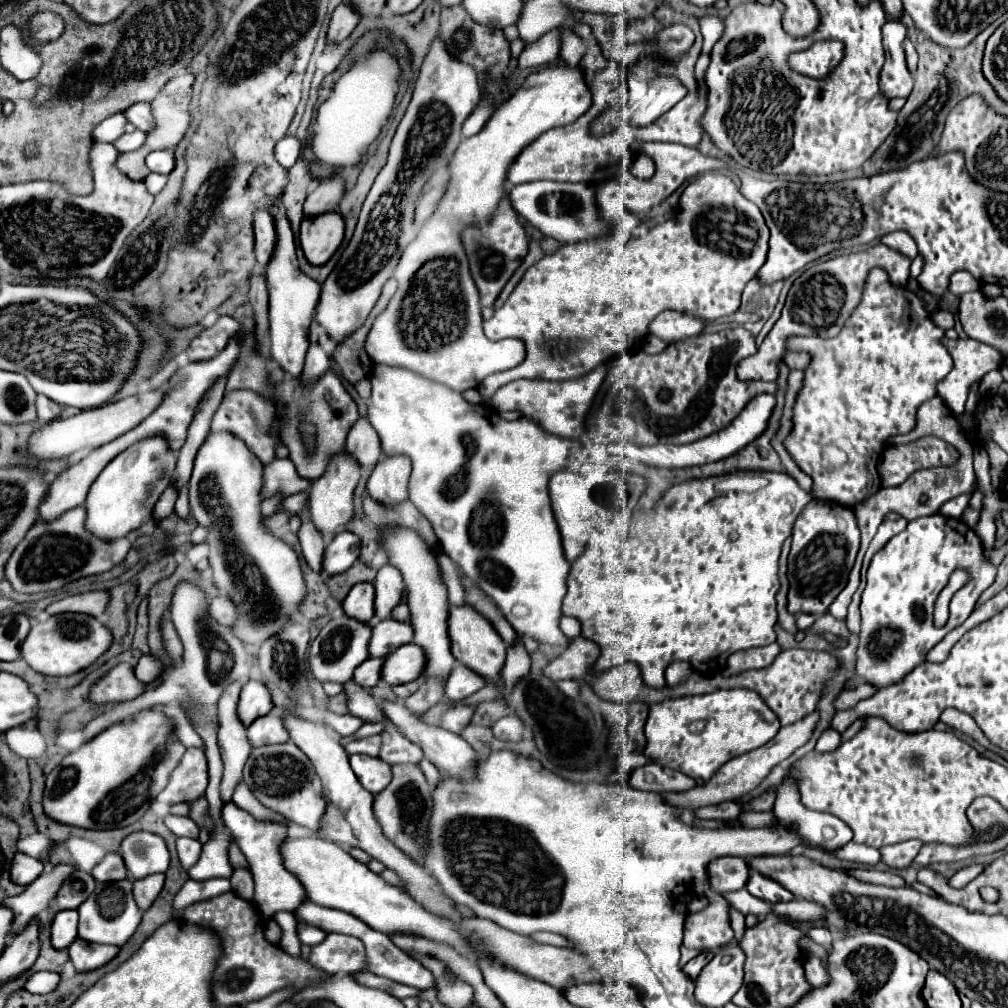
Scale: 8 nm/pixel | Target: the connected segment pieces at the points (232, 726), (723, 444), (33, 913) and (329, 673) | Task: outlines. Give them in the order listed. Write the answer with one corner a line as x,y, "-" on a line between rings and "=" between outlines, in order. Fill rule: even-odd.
233,682
225,688
217,702
219,714
219,750
225,764
223,782
221,782
221,800
231,802
231,794
237,782
241,782
241,770
251,752
251,744
245,736
247,728
237,718
237,700
241,692
241,682
=
757,394
741,412
739,416
725,426
719,432
713,432
693,444
687,446
637,446
629,442
629,450
627,450
627,458
633,460
633,452
637,452
637,456
641,456
641,462
647,466
661,466
661,468
689,468
689,466
701,466
707,462
717,462
723,460
735,452
739,452
743,446
747,446
751,440
755,440
767,426
767,420
771,416
771,410
775,406
775,396
773,394
=
59,864
49,874
41,874
35,882
31,882
21,894
5,898
3,906
13,912
11,922
11,936
17,936
23,928
27,928
29,920
37,918
43,908
49,906
53,896
57,894
57,888
61,886
61,880
71,872
71,866
=
343,614
333,616
331,622
327,626
321,628
319,636
311,642
309,648
309,670
313,674
315,680
319,680
321,684
325,682
337,682
337,684
345,684
349,678
353,678
353,670
367,660
367,644
369,644
369,624
361,624
353,618
345,618

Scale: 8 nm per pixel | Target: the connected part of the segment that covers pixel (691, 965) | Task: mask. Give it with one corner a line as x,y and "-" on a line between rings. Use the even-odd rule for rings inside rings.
703,952
703,954
699,954
697,958
693,958
693,960
689,960
685,966
683,966
683,972
691,978
691,980
695,980
697,976
699,976
699,972
701,972
701,968
709,962
713,958
713,952

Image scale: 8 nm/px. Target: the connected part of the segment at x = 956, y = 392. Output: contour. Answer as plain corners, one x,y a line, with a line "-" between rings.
943,338
941,344
953,358
953,370
937,384
937,396
951,406
951,412
963,412
969,386
981,380
987,372
997,370
1003,364
1003,356
995,348
977,340

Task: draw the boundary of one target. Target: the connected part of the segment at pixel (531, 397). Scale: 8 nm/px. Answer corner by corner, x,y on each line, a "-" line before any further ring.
607,364
597,366
593,372
577,378
577,380
565,380
565,384
549,384
543,380
515,380
499,388
499,392
493,396
491,404
495,410
515,410
523,418
533,420
539,424
545,432
561,436
561,438
573,438
579,440
583,434
583,416
593,402
603,378
607,374

